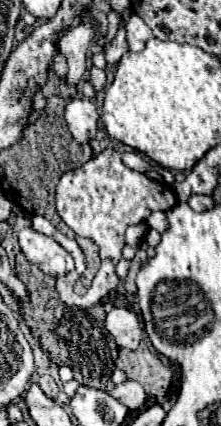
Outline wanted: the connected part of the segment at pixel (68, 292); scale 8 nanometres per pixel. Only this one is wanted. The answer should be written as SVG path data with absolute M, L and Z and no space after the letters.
M105 149L99 155L95 155L93 159L89 159L85 165L77 167L75 171L67 171L59 179L59 185L57 185L57 213L77 237L89 237L99 245L101 267L95 275L93 287L89 287L87 293L83 293L83 295L75 295L73 285L79 279L79 275L85 271L83 251L79 249L75 239L69 239L63 233L59 233L57 229L53 229L53 225L47 219L43 219L43 217L31 219L32 228L35 231L55 239L61 247L65 247L65 251L69 251L69 255L75 261L75 269L71 273L57 277L57 293L59 293L61 301L69 307L85 309L85 307L93 307L109 291L113 291L119 285L115 265L119 263L121 249L125 247L125 241L123 241L125 229L133 223L145 221L153 211L169 211L175 203L177 203L177 195L171 185L165 183L165 191L163 191L163 183L153 181L147 175L123 165L121 155L113 149Z

